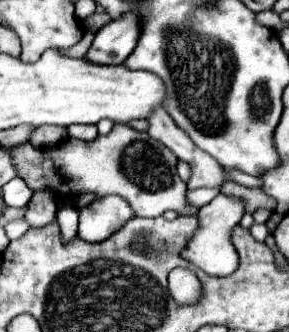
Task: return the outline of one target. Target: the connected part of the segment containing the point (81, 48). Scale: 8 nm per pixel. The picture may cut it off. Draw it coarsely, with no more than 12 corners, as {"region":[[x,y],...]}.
{"region":[[86,30],[74,48],[62,50],[68,56],[82,58],[88,52],[96,32]]}

